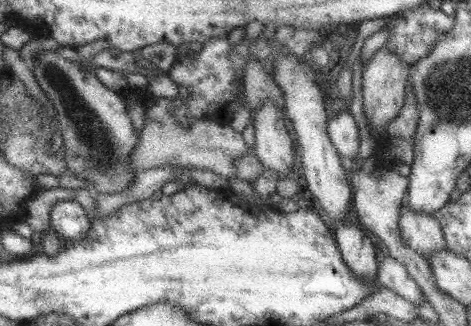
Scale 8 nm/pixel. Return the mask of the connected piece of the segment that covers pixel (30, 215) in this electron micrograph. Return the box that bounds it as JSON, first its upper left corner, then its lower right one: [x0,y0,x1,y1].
[25,188,75,232]

